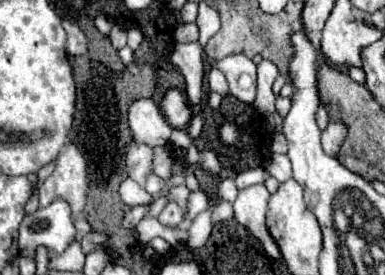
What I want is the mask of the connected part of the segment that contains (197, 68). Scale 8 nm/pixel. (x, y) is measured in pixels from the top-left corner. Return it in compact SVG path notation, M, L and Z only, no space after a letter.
M186 43L176 45L172 51L172 63L182 75L186 75L186 97L188 105L194 107L200 103L202 97L202 77L204 77L204 65L202 65L202 45L200 43Z

